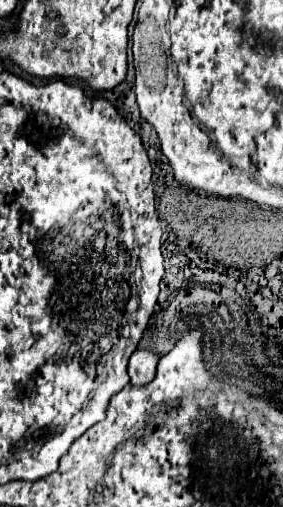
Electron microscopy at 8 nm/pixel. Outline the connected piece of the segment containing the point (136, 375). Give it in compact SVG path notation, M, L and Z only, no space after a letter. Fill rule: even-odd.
M135 350L129 358L129 366L127 366L127 372L129 372L129 382L133 386L145 386L153 380L155 376L155 368L157 368L157 362L159 362L159 356L153 354L151 350Z

